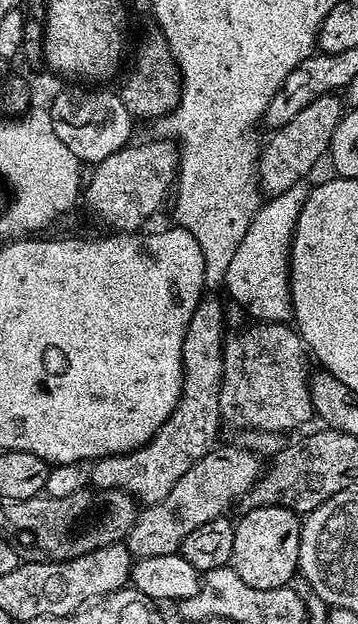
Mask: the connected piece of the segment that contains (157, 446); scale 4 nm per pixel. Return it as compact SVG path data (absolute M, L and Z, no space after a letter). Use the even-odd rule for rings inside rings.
M208 294L201 297L199 306L191 315L190 326L186 330L183 340L183 368L184 378L180 393L180 402L176 404L169 419L157 430L151 440L147 440L140 448L133 452L123 452L117 456L104 456L95 461L90 468L90 484L93 489L107 490L113 488L119 492L126 492L141 505L157 504L177 484L178 479L193 468L213 447L218 428L222 426L220 418L221 376L224 373L224 341L226 339L225 305Z

